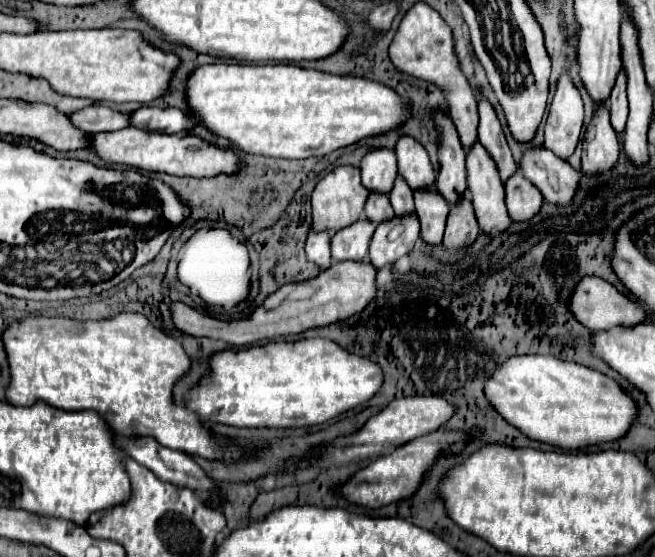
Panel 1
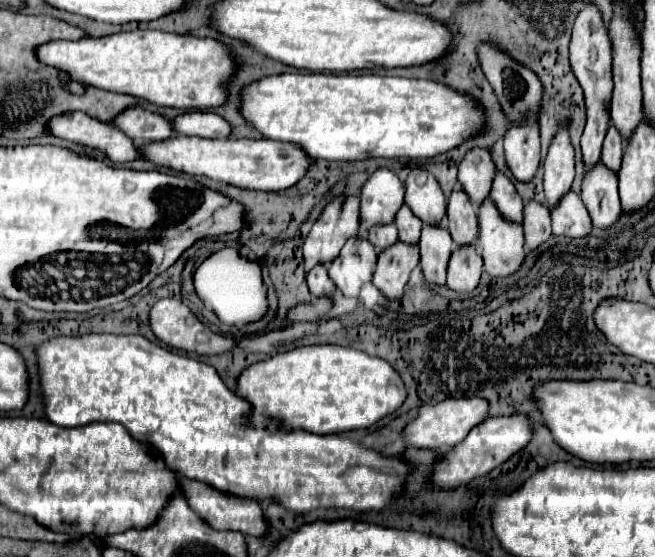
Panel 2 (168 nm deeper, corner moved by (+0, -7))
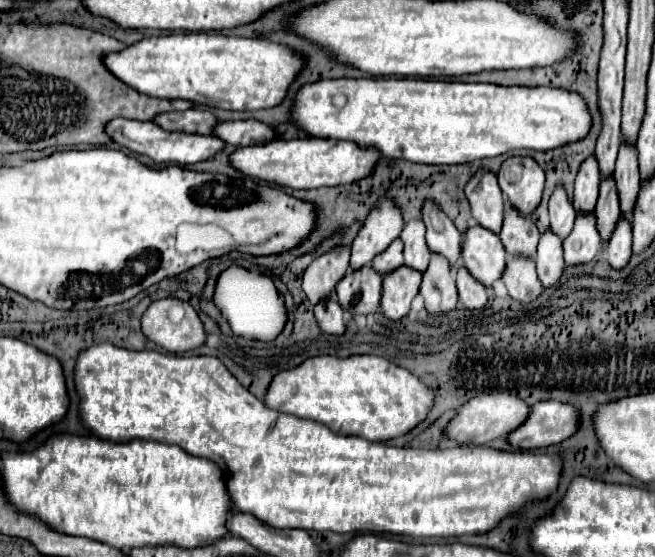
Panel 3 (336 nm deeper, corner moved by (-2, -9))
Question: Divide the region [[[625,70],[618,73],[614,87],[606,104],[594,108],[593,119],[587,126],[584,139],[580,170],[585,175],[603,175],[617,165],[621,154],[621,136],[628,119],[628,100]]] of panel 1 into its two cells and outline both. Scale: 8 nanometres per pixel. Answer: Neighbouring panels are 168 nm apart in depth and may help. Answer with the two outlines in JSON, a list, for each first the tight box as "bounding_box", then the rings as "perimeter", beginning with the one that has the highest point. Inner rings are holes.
[{"bounding_box":[608,70,628,139],"perimeter":[[[625,70],[618,73],[614,87],[608,99],[610,125],[612,125],[618,139],[621,139],[622,133],[626,127],[628,119],[628,100]]]},{"bounding_box":[580,103,622,176],"perimeter":[[[607,103],[594,108],[592,117],[584,134],[580,170],[585,175],[600,176],[617,165],[622,150],[621,139],[610,125]]]}]

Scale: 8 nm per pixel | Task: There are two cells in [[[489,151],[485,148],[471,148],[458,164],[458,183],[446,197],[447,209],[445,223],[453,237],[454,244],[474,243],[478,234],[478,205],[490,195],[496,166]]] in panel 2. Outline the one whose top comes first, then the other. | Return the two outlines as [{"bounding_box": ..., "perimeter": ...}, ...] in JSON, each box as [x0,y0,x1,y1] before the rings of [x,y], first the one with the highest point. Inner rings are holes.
[{"bounding_box":[458,148,496,205],"perimeter":[[[471,148],[458,164],[458,185],[463,187],[474,205],[490,195],[496,166],[485,148]]]},{"bounding_box":[445,184,478,244],"perimeter":[[[458,184],[446,197],[446,201],[445,223],[454,244],[474,243],[478,234],[478,207]]]}]

